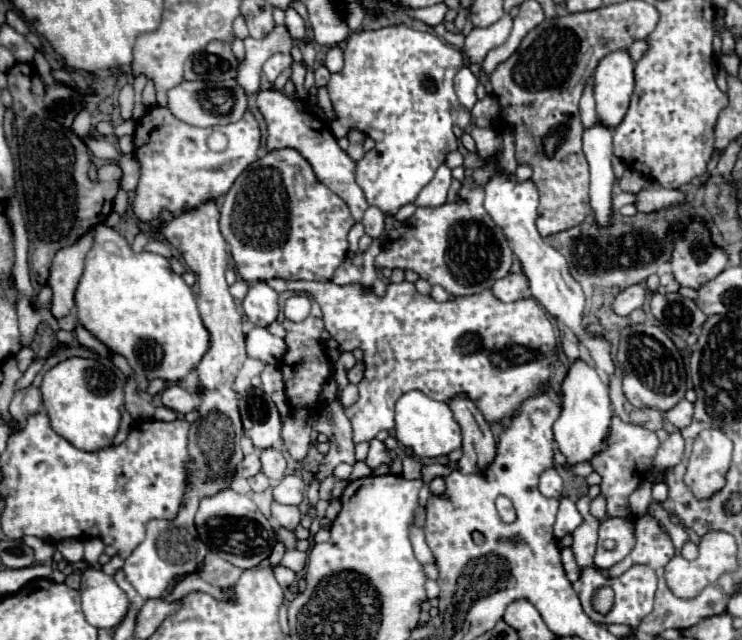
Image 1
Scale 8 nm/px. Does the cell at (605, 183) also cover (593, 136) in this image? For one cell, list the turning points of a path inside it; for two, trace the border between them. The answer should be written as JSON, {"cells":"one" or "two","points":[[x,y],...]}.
{"cells":"one","points":[[599,160]]}

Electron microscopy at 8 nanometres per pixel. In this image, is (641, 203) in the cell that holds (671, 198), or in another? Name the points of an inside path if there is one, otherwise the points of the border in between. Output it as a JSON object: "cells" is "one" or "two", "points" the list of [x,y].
{"cells":"one","points":[[656,194]]}

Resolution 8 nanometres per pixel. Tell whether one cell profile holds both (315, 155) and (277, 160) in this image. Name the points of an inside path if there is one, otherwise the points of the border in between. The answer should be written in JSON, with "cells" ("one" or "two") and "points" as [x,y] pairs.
{"cells":"two","points":[[264,152],[285,148],[298,151],[312,166],[318,181],[348,204],[355,222]]}

